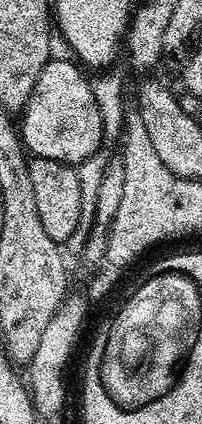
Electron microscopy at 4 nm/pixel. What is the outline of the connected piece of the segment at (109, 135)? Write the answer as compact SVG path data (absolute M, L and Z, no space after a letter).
M115 64L90 79L92 94L95 95L96 106L99 107L102 145L105 148L98 149L95 155L92 155L89 159L85 159L83 163L76 167L80 188L80 216L79 223L75 226L75 232L71 234L69 239L65 240L63 245L64 251L68 255L76 254L76 256L79 256L83 253L86 240L91 234L91 229L93 229L95 223L95 202L97 200L97 192L99 192L99 185L101 184L106 166L108 166L109 161L113 157L112 151L107 151L107 148L111 148L114 145L116 147L124 135L127 106L123 104L122 94L127 72L129 73L129 70L126 65L123 67Z

